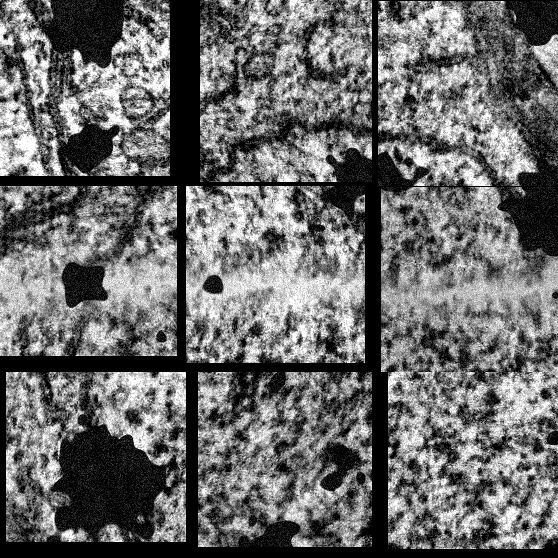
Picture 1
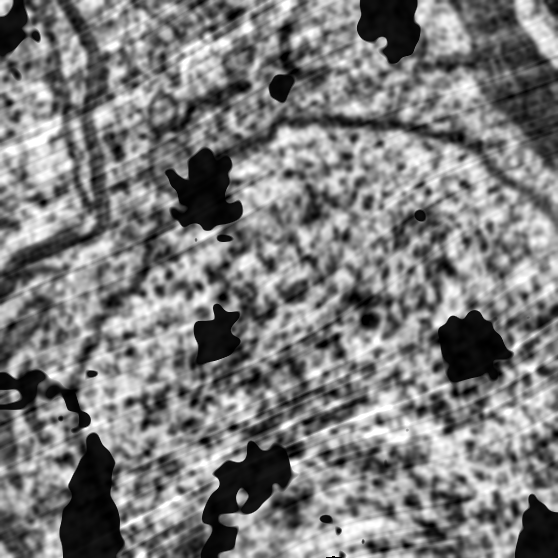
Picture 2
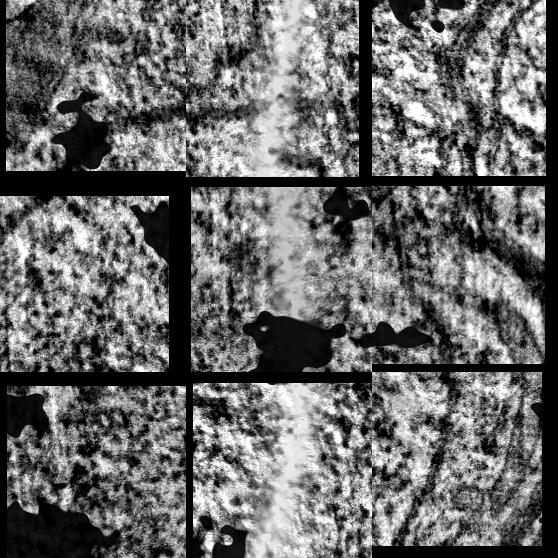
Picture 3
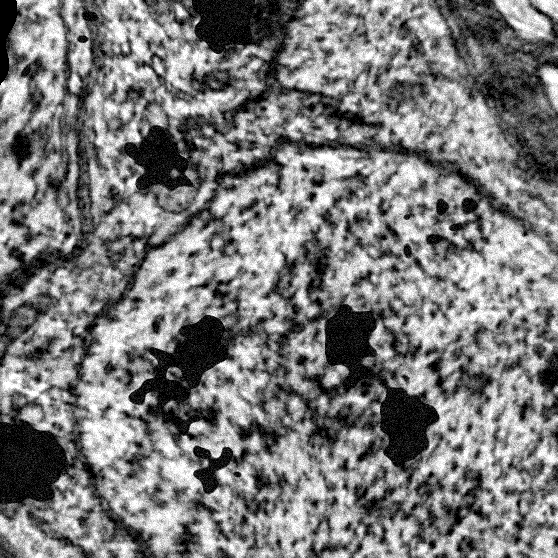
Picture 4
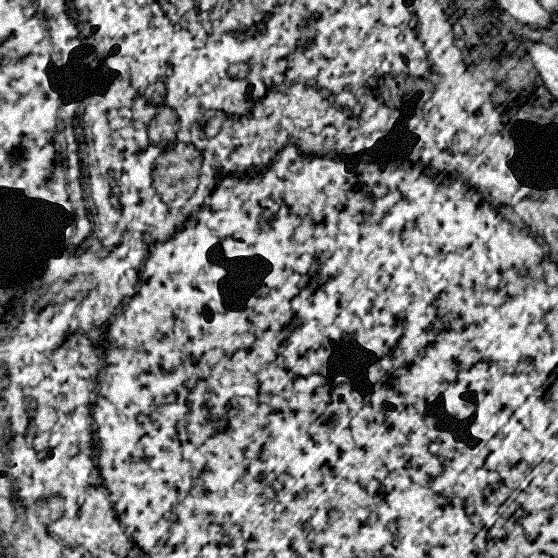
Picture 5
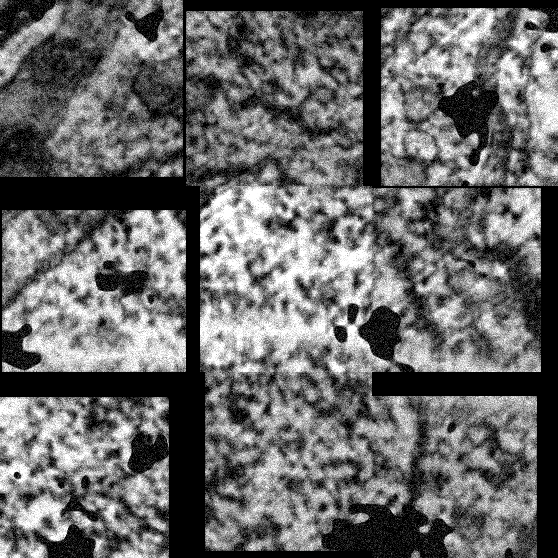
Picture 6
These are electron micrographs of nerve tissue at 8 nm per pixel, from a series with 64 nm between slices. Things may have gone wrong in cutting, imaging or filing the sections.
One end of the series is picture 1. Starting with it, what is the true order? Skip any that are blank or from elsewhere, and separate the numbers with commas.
1, 2, 3, 4, 5, 6

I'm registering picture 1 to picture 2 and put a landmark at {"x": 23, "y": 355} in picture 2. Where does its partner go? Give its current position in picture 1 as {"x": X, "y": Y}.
{"x": 24, "y": 313}

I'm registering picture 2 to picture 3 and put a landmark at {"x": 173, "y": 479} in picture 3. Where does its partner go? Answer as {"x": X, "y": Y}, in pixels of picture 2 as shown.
{"x": 400, "y": 490}

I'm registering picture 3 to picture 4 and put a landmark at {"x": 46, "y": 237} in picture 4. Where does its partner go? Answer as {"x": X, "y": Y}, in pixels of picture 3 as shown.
{"x": 500, "y": 218}

